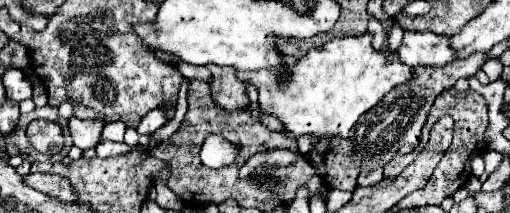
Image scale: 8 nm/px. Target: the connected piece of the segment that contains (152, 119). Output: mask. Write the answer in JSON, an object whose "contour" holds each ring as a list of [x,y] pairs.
{"contour":[[[162,105],[162,109],[152,109],[150,113],[146,113],[144,117],[142,117],[142,121],[140,121],[140,125],[136,127],[136,131],[140,133],[140,135],[150,135],[150,133],[154,133],[158,127],[162,127],[166,121],[168,121],[168,111],[170,111],[172,107],[168,107],[168,105]]]}

